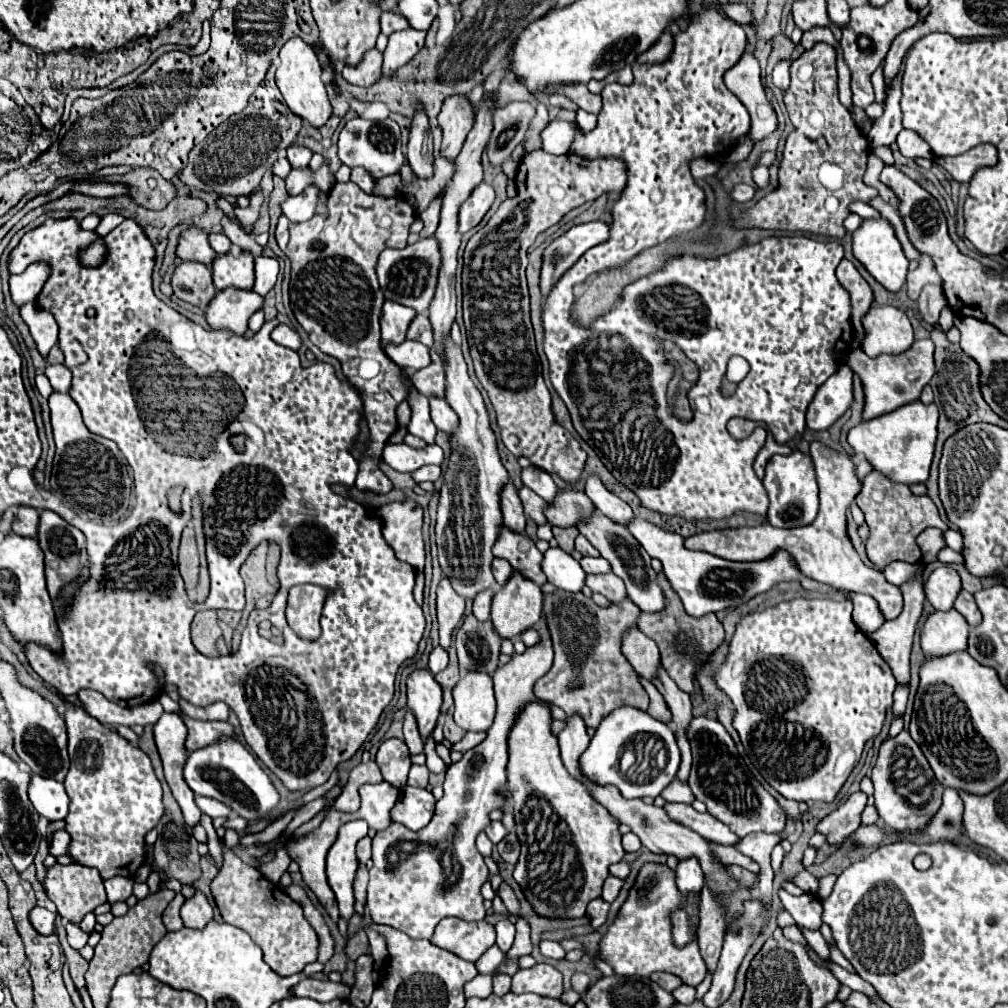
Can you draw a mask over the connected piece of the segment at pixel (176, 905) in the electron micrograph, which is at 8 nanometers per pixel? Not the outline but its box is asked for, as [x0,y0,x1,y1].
[162,894,184,932]

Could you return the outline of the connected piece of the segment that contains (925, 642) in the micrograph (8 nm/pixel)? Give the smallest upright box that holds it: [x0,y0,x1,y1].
[920,608,970,656]

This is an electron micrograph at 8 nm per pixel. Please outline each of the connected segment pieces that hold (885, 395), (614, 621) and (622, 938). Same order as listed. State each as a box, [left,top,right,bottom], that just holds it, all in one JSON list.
[[848,340,934,420],[534,590,648,728],[600,864,706,986]]

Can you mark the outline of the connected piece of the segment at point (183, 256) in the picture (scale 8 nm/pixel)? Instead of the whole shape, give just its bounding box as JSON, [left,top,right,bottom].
[176,226,216,266]

